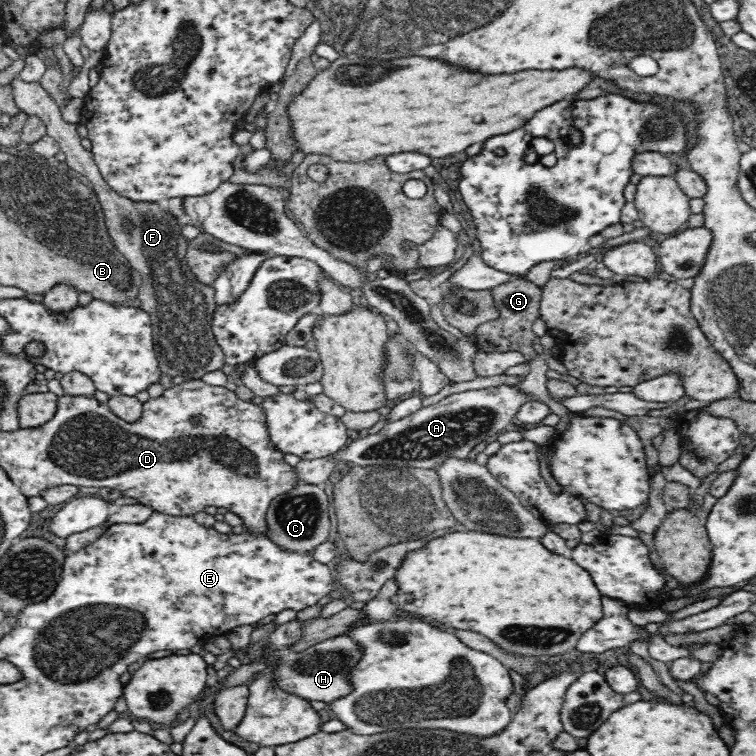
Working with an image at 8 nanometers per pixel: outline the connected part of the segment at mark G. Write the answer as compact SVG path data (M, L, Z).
M525 276L510 279L491 289L495 305L498 307L500 318L498 320L480 324L476 332L469 337L478 350L482 352L520 352L525 360L534 360L537 353L531 347L532 324L539 318L539 304L541 289L536 287Z

